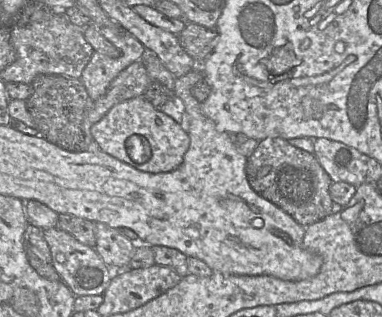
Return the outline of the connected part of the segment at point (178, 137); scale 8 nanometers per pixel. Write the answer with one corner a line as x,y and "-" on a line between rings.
143,97
132,98
113,106
100,121
92,125
91,135
101,151
137,170
153,174
170,172
178,168
189,148
186,128
161,112
159,108
153,107

